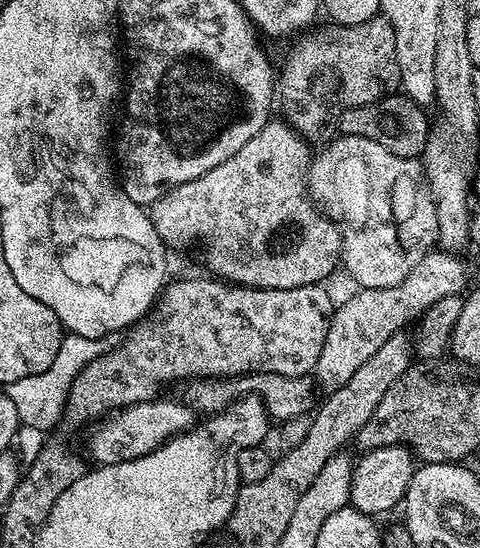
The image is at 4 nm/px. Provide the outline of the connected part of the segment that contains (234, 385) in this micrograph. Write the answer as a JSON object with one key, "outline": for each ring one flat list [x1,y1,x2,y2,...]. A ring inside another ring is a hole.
{"outline":[[250,373,245,377,215,377,212,379,191,379,185,384,186,387,186,396,184,396,185,402,189,404,195,412,201,413,201,411,206,411,207,416,217,415,226,410,227,407,233,404,234,400,239,398,240,393,253,393,255,395,260,395,262,397,262,403,266,407,266,413,270,416,271,420,278,421,278,419,294,419,297,415,302,415,307,411,307,413,313,412,316,407,316,399,314,403,314,391,316,392,316,383,310,375,288,375,285,373]]}

